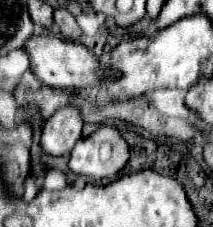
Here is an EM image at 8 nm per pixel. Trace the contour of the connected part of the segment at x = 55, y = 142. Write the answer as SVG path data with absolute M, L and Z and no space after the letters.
M66 104L46 120L40 144L52 156L68 156L82 134L82 126L84 120L78 106Z

